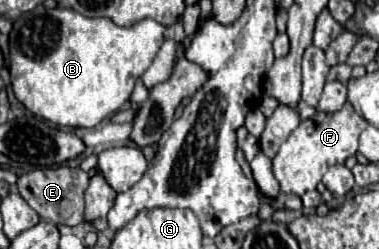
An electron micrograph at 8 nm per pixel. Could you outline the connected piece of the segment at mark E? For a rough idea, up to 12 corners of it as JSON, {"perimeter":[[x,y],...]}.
{"perimeter":[[70,166],[22,174],[18,194],[54,224],[84,220],[90,176]]}

